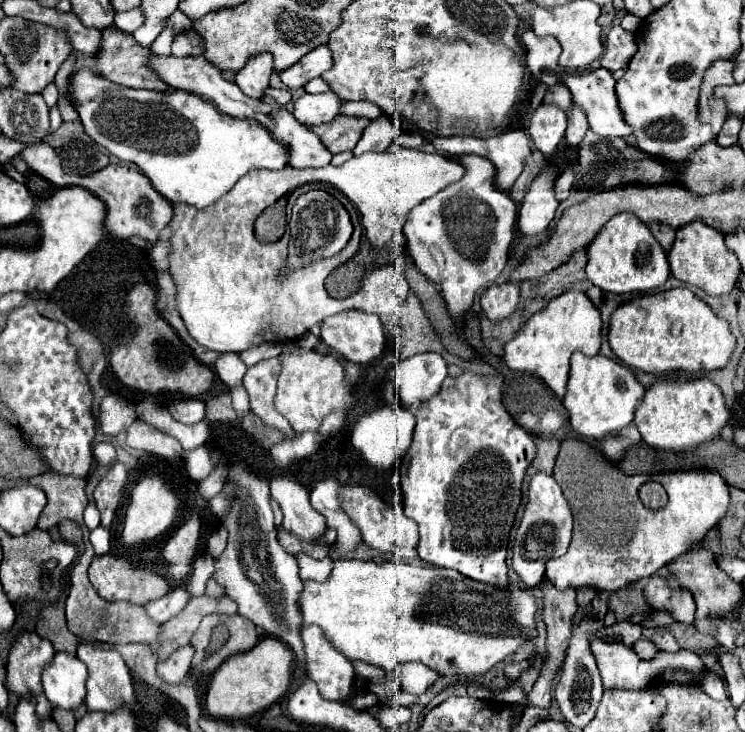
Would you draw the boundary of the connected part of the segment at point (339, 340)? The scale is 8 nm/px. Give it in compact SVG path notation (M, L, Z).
M355 309L339 313L337 317L327 317L321 327L321 339L339 355L343 355L345 359L357 365L371 365L377 359L381 359L385 353L385 343L387 343L387 335L385 335L381 319L377 315L367 315Z

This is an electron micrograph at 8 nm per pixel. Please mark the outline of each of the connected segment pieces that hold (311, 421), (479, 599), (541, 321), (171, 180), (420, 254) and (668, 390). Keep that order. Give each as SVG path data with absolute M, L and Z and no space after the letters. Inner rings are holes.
M283 341L281 345L281 375L279 389L275 395L275 407L297 433L319 431L321 421L327 413L337 407L353 405L351 389L343 383L343 367L333 355L321 355L317 351L305 351L295 345L295 341Z
M337 559L333 561L327 581L303 581L297 603L303 617L299 629L317 625L325 639L349 661L365 661L389 673L397 671L401 663L419 661L441 675L479 675L537 635L533 621L537 611L535 599L519 585L513 583L505 589L497 589L495 585L469 581L451 569L399 561L385 561L379 565L375 561Z
M567 291L541 311L537 311L517 333L513 341L505 345L505 357L509 369L527 371L539 379L543 379L553 393L563 399L567 393L567 377L569 377L569 357L575 351L581 351L587 357L593 357L601 349L601 313L593 305L593 301L581 291Z
M81 69L69 81L69 97L81 117L85 133L117 159L139 165L153 187L171 203L187 203L203 209L221 199L247 171L259 167L283 169L289 165L289 147L277 141L265 127L261 127L257 121L227 117L209 99L203 99L193 91L175 89L173 93L163 95L161 91L131 89L99 77L91 69Z
M461 157L459 161L465 165L465 177L445 187L437 197L417 205L405 223L407 249L417 269L429 281L441 285L441 295L455 329L463 327L475 293L495 283L503 271L517 219L515 201L493 185L493 165L485 157Z
M695 379L695 381L657 381L645 391L645 397L641 405L637 407L635 425L643 437L643 441L661 451L673 451L673 453L685 453L701 447L705 441L713 441L721 435L721 429L729 423L729 409L725 407L725 399L721 389L709 381L709 379Z

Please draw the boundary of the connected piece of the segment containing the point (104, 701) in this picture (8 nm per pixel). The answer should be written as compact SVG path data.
M81 643L77 647L77 657L87 665L89 677L87 677L87 697L85 697L85 707L87 711L105 711L113 713L121 707L133 709L135 705L135 687L131 673L121 659L121 655L115 649L95 649L89 643Z

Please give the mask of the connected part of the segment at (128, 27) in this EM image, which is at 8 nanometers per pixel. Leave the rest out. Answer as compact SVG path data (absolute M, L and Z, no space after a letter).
M131 9L129 13L115 13L115 25L123 29L125 33L137 31L143 21L141 21L141 9Z

